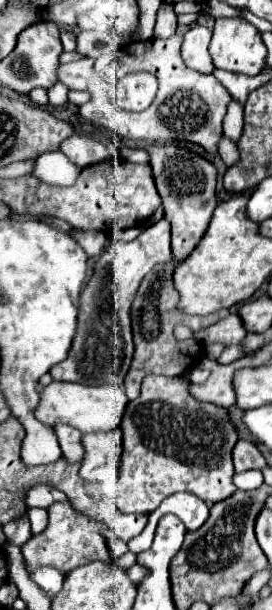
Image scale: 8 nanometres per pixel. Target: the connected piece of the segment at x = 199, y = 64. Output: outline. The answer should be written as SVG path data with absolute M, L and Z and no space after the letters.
M193 25L183 35L181 55L183 55L183 61L191 69L197 69L201 73L211 73L213 71L211 55L209 55L209 49L207 49L209 41L211 41L211 29L201 27L201 25Z

